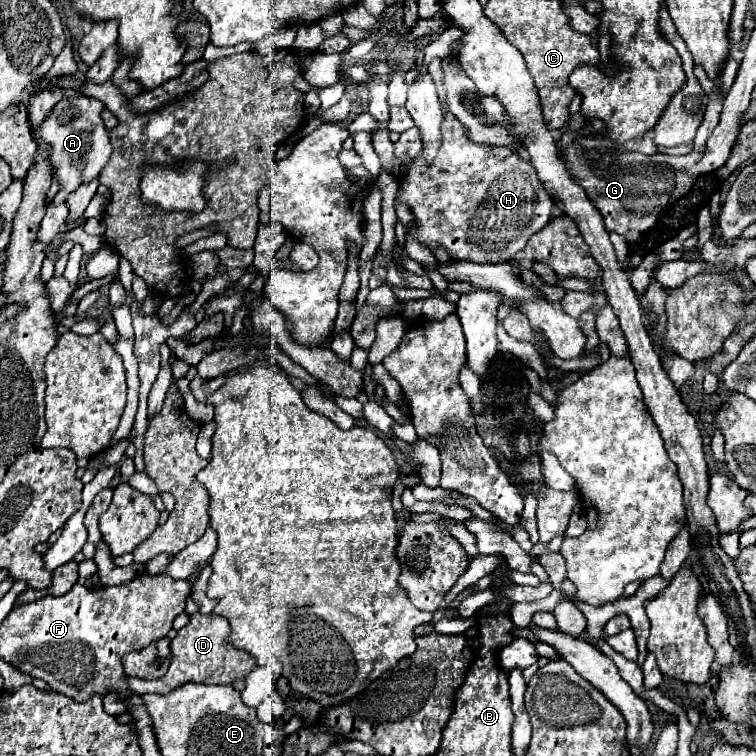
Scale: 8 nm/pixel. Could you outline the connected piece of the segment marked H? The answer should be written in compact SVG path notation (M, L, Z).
M452 116L444 118L440 130L442 144L438 148L436 160L432 160L432 164L424 164L424 160L420 160L418 156L398 178L396 200L410 206L414 216L414 222L406 228L406 234L414 236L430 252L444 248L450 258L458 260L484 264L502 264L512 260L512 256L524 250L524 244L528 244L528 236L532 236L532 232L540 232L540 228L548 224L554 208L552 198L536 176L536 168L532 168L528 160L506 148L492 148L490 144L476 144L468 140L468 130L464 130L464 126Z

